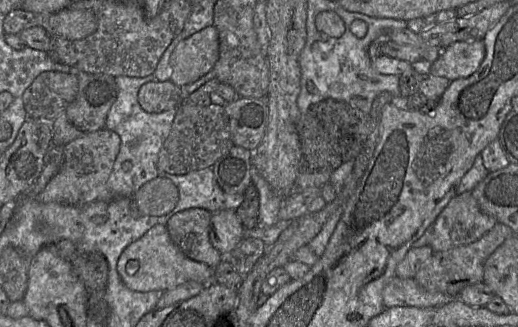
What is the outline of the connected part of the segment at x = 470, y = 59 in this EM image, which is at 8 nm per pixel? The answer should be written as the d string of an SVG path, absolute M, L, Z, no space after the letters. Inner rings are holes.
M482 39L456 42L444 48L435 62L427 64L427 75L445 77L450 81L466 78L477 71L484 57Z

